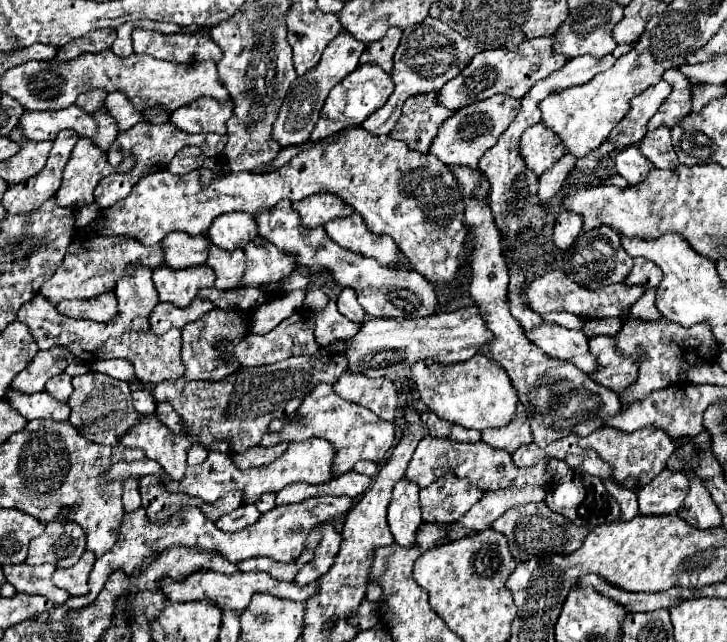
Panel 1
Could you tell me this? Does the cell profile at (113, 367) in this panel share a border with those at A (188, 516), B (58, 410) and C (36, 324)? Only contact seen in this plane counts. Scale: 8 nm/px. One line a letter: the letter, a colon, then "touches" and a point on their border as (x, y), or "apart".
A: apart
B: apart
C: touches (118, 358)

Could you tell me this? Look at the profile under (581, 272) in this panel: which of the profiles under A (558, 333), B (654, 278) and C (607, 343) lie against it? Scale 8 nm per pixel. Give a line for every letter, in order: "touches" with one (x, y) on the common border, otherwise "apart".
A: apart
B: touches (629, 271)
C: apart

